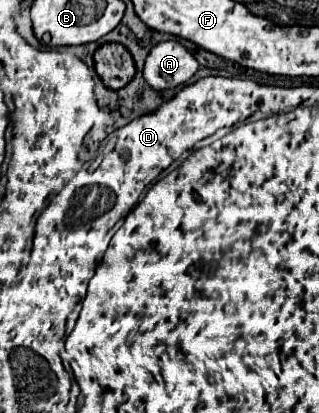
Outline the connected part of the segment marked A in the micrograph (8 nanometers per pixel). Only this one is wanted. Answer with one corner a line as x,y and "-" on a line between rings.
161,41
149,51
143,77
153,89
163,91
169,87
185,85
197,69
199,63
187,47
177,41

